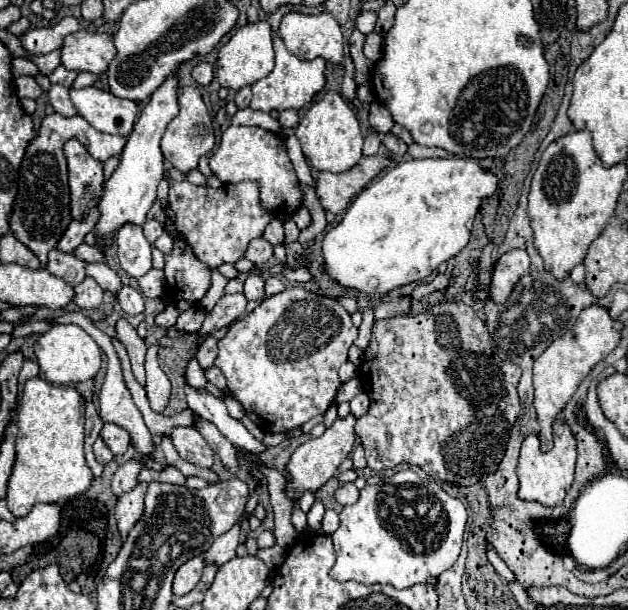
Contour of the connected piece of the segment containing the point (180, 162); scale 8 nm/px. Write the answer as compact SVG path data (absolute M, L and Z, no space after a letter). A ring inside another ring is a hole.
M185 86L179 92L179 114L169 122L167 132L161 138L161 152L179 172L187 174L189 170L197 168L201 156L211 152L213 144L215 144L215 136L213 136L211 116L201 98L201 92L197 90L197 86Z

